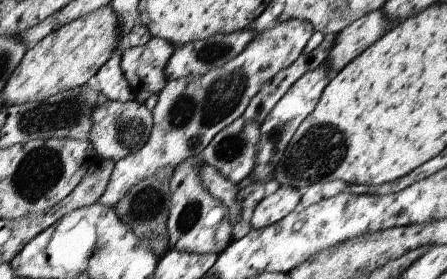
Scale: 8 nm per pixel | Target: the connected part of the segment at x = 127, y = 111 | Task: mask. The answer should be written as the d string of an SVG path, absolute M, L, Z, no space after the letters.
M136 98L126 102L106 99L101 105L95 106L91 119L93 123L89 130L88 140L100 158L114 162L138 152L146 144L153 125L151 111L145 103L138 102Z

